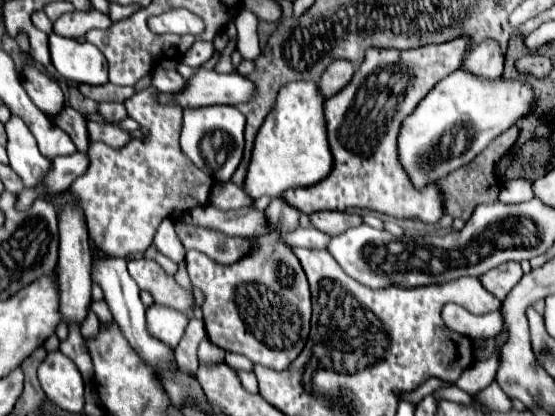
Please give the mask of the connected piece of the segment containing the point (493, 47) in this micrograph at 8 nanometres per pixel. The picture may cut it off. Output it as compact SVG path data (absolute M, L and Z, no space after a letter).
M483 41L477 47L473 47L473 51L467 55L465 59L465 69L475 73L475 75L483 75L483 77L501 77L503 75L503 51L499 47L497 41Z

